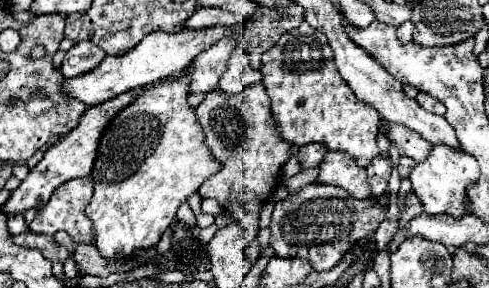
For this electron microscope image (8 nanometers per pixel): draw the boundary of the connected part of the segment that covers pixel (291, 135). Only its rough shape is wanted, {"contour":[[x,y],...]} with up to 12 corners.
{"contour":[[307,22],[263,52],[275,128],[367,168],[381,116]]}

